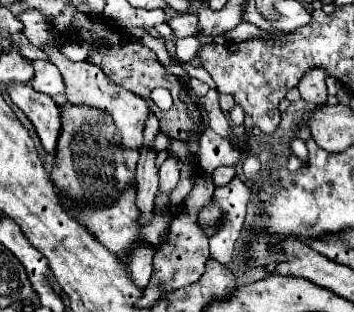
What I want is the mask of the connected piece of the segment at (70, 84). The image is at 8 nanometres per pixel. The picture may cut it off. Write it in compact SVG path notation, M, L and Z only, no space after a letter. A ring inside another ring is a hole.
M56 41L56 43L50 43L46 47L42 47L42 51L48 55L48 59L60 69L62 73L62 79L64 79L64 95L70 103L84 103L84 105L90 105L90 107L96 107L96 109L102 109L106 113L112 115L114 123L118 125L118 131L122 133L122 143L128 145L128 149L138 149L138 145L142 145L142 129L144 129L144 121L146 121L146 111L148 111L148 103L134 95L132 91L126 91L124 87L112 83L110 79L106 79L106 75L102 73L100 67L88 63L88 61L80 61L80 63L74 63L70 59L66 59L60 51L62 43Z

